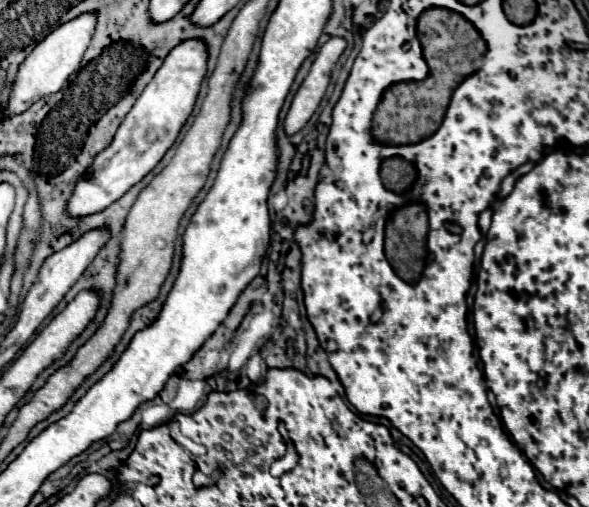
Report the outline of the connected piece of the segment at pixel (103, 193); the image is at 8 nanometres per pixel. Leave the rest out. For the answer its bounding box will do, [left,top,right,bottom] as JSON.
[66,40,206,218]

